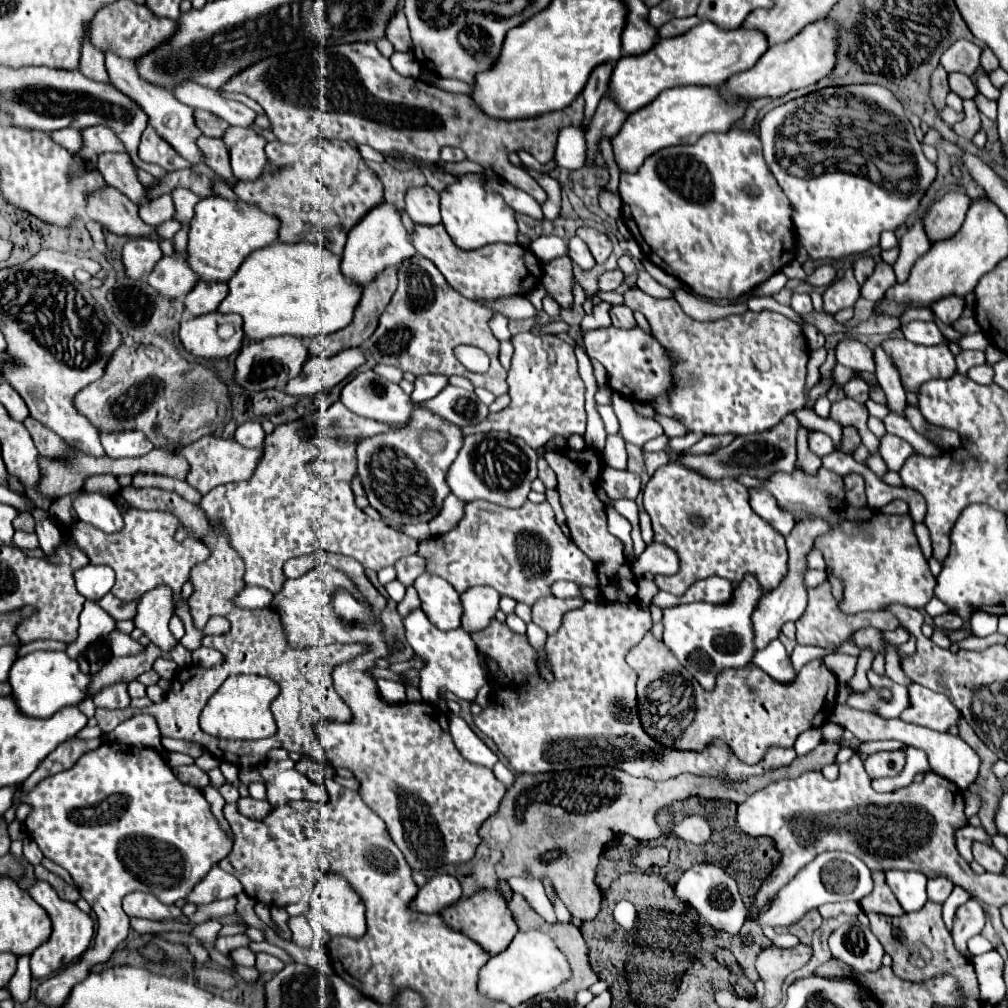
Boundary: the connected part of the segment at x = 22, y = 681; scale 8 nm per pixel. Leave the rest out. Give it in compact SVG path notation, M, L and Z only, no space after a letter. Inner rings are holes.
M36 650L18 658L8 678L18 708L34 718L50 718L66 706L78 706L84 698L88 698L90 680L90 674L84 674L76 660L68 658L66 652L54 650Z

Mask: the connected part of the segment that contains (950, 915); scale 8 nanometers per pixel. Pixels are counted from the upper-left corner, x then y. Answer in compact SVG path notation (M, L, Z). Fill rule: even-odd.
M956 886L956 888L952 890L952 894L948 896L948 900L944 902L944 922L946 922L946 926L948 926L950 930L952 930L956 910L958 910L968 898L970 898L970 894L968 894L964 888Z

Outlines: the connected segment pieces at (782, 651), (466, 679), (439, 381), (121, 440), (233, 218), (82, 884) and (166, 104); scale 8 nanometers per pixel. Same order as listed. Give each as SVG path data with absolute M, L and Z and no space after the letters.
M778 638L770 642L770 646L766 646L764 650L758 650L752 662L780 684L790 684L796 678L796 672L790 664L790 654Z
M420 608L412 610L406 618L402 618L402 622L405 627L407 643L424 660L424 668L422 668L422 676L420 676L422 700L428 704L438 704L438 698L440 698L438 690L446 688L462 700L476 702L476 694L488 682L488 676L486 676L486 670L482 668L482 664L478 660L478 650L476 650L470 634L464 628L456 628L450 632L436 630L428 622L426 614Z
M418 376L414 382L414 392L410 394L410 398L416 404L428 402L436 394L440 394L440 390L444 390L444 386L448 386L446 376Z
M140 430L98 432L98 434L100 434L100 442L104 446L104 452L114 458L144 456L154 448L152 442Z
M220 196L204 198L196 204L196 214L190 222L190 266L200 276L200 280L228 282L254 250L274 244L278 240L278 228L280 220L272 214L264 214L258 206L242 200L224 200Z
M104 742L96 750L84 754L74 768L40 780L32 792L26 792L20 798L20 802L32 808L24 820L28 836L48 860L70 872L80 888L80 896L98 916L98 936L92 950L88 950L80 962L72 964L72 968L68 966L60 974L44 980L36 990L36 998L48 1006L62 1006L72 988L90 974L90 966L106 962L118 944L126 940L130 929L129 917L122 910L122 898L126 894L134 890L152 892L160 902L174 904L176 900L186 898L188 890L192 890L208 870L232 850L232 840L210 812L204 794L194 786L182 784L152 748Z
M106 52L106 70L108 70L108 78L110 82L122 90L126 96L130 96L134 102L140 104L140 108L148 114L150 118L150 124L152 128L168 142L174 146L174 150L184 156L190 164L200 164L202 162L202 152L198 150L196 146L196 138L202 136L202 132L196 128L194 124L194 110L190 106L184 106L182 102L178 102L172 92L168 90L160 90L160 86L152 86L150 82L144 82L144 78L140 78L136 74L136 64L130 62L130 60L124 60L120 58L118 54L112 54L112 52Z

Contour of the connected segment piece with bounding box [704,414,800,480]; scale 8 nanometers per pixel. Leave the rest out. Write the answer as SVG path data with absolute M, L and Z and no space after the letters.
M788 414L774 428L770 428L766 432L734 438L730 446L704 456L704 476L712 478L712 480L738 478L742 474L748 474L754 478L770 478L776 472L792 472L796 468L796 432L798 432L798 428L800 428L798 418L794 414Z

